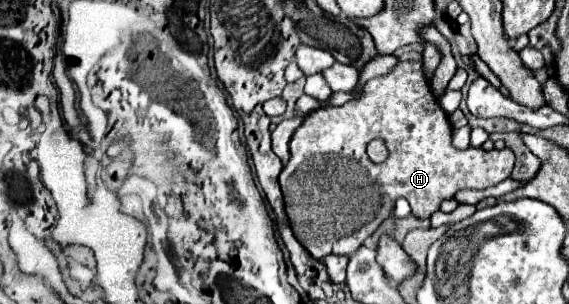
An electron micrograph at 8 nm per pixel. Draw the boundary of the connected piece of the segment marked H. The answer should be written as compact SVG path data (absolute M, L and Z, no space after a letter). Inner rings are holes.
M400 62L388 76L368 80L358 98L342 106L320 106L304 116L302 126L292 134L290 160L284 164L278 182L284 196L286 216L296 240L316 258L322 260L328 254L350 256L358 246L376 232L382 220L386 220L396 198L406 198L412 206L412 214L418 218L430 218L440 208L442 200L454 198L458 190L472 188L484 190L506 180L514 166L514 152L468 148L458 150L452 146L452 126L446 112L432 94L420 62ZM374 138L382 138L388 146L388 158L382 164L372 164L366 156L366 144Z

